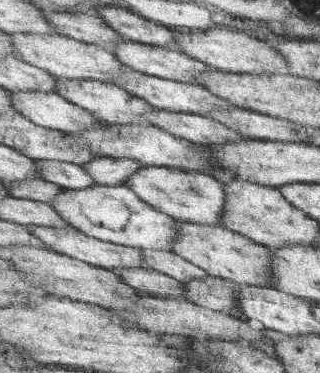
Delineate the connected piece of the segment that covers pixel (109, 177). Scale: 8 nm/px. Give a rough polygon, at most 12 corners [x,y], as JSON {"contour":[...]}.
{"contour":[[97,156],[83,166],[97,185],[126,185],[146,165]]}

